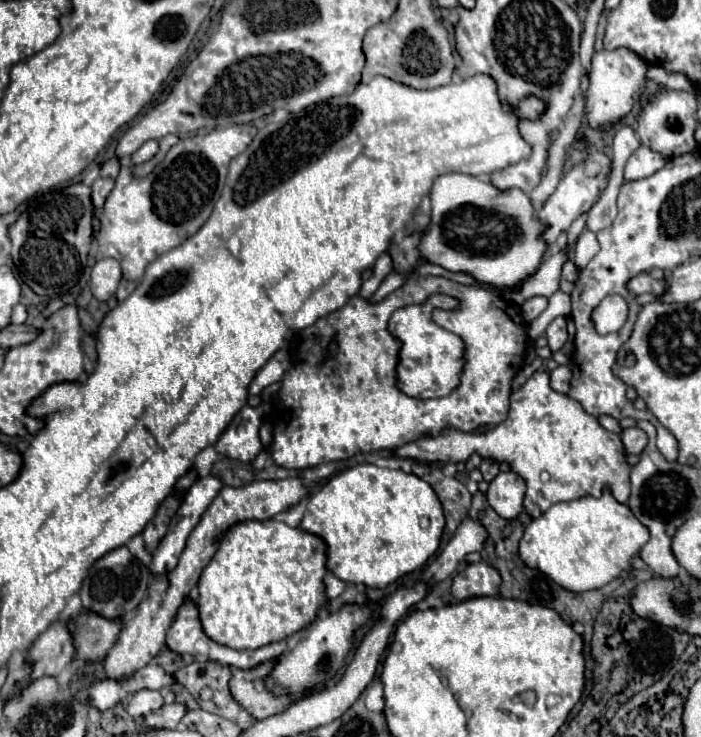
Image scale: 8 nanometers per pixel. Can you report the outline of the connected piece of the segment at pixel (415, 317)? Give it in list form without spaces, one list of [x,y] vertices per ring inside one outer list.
[[[407,305],[397,309],[389,319],[389,333],[401,341],[397,363],[397,387],[415,399],[445,397],[461,383],[465,367],[465,343],[459,335],[445,331],[431,319],[431,305]]]

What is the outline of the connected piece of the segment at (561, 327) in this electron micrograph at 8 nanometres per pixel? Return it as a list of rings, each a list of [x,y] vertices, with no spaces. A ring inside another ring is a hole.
[[[557,317],[551,321],[551,325],[547,327],[545,337],[549,339],[549,349],[557,351],[565,345],[567,341],[567,325],[565,325],[565,317]]]

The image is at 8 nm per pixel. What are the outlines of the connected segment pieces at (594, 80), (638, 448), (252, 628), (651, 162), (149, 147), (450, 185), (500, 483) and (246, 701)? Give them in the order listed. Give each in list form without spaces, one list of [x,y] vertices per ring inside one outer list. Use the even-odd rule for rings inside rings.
[[[603,49],[595,53],[589,73],[587,109],[585,109],[589,123],[593,127],[611,129],[621,117],[625,117],[645,89],[645,71],[647,71],[647,63],[629,49],[615,49],[615,51]]]
[[[631,427],[631,429],[623,429],[621,441],[623,441],[627,453],[641,453],[643,447],[647,445],[647,435],[641,429]]]
[[[267,519],[267,521],[243,521],[243,523],[237,523],[235,527],[231,527],[221,543],[219,543],[219,549],[217,553],[213,555],[211,563],[203,569],[201,573],[201,579],[199,579],[199,617],[201,617],[201,623],[203,623],[203,631],[217,643],[221,645],[227,645],[231,649],[259,649],[263,645],[269,645],[269,643],[275,643],[275,641],[283,641],[287,639],[289,635],[305,629],[307,625],[311,625],[317,617],[317,611],[321,607],[325,607],[327,603],[327,595],[325,595],[325,575],[327,575],[327,543],[317,537],[317,535],[311,535],[299,527],[289,527],[287,523],[283,521],[277,521],[277,519]]]
[[[641,145],[627,161],[625,165],[625,179],[627,181],[633,181],[633,179],[643,179],[643,177],[649,177],[653,175],[655,171],[659,171],[663,165],[665,165],[667,157],[657,153],[657,151],[651,151],[649,147]]]
[[[147,141],[147,143],[143,143],[143,147],[139,147],[139,151],[135,151],[135,153],[131,155],[133,165],[149,161],[149,159],[157,153],[157,149],[159,149],[159,147],[157,147],[157,141]]]
[[[449,173],[449,175],[441,175],[435,179],[429,197],[431,197],[431,223],[433,225],[429,225],[419,245],[419,251],[425,261],[437,263],[449,271],[469,273],[477,281],[483,281],[495,287],[507,287],[507,289],[515,289],[521,283],[521,279],[535,273],[545,253],[545,243],[539,239],[543,225],[539,225],[537,219],[533,217],[531,201],[523,191],[511,189],[503,193],[495,189],[489,181],[481,181],[473,175]]]
[[[503,471],[489,483],[487,501],[503,519],[515,519],[523,511],[523,497],[525,481],[513,471]]]
[[[263,663],[247,671],[237,671],[231,679],[231,693],[255,719],[265,719],[273,713],[281,713],[295,701],[291,695],[273,697],[265,691],[263,675],[271,671],[271,665],[273,663]]]

